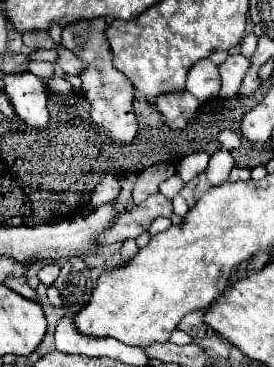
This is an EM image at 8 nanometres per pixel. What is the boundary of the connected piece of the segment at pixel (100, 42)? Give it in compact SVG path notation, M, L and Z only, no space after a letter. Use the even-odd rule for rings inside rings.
M98 17L98 19L90 19L90 21L72 23L72 25L64 27L62 45L68 51L72 51L76 57L80 57L88 63L88 69L80 75L80 79L82 79L82 91L88 97L88 101L92 103L92 111L90 111L92 121L100 129L108 131L108 135L116 143L130 143L136 137L136 131L138 131L136 117L134 117L134 111L132 111L134 87L112 65L112 55L110 55L108 41L106 41L106 27L110 23L112 23L110 17Z

